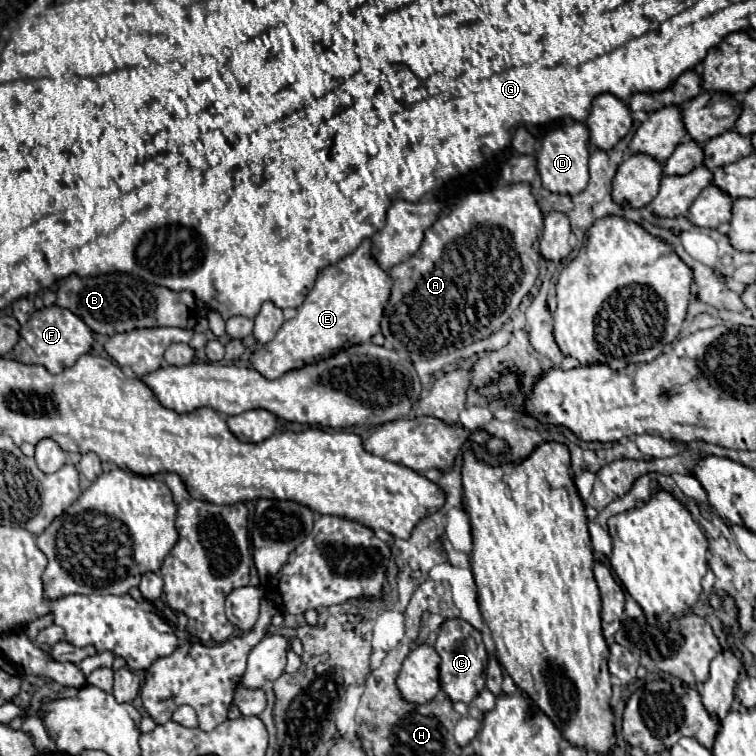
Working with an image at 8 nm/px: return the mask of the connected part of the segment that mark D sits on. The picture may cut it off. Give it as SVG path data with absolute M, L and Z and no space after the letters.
M565 121L561 127L551 129L541 139L541 149L537 151L537 171L541 175L541 185L551 193L577 195L587 187L589 181L589 129L577 121Z

